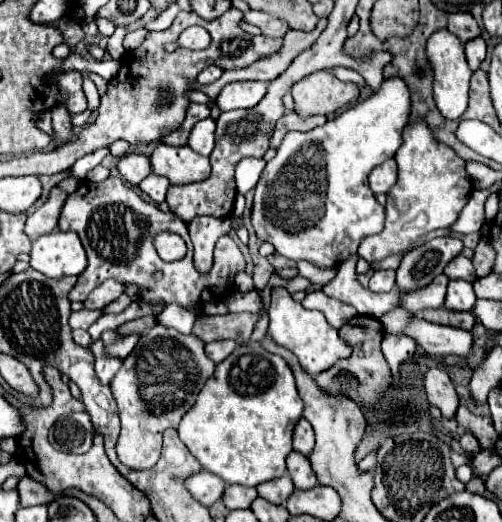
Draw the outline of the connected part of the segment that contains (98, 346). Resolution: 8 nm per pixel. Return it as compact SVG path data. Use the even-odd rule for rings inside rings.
M95 340L91 346L93 354L95 354L95 372L99 376L99 380L103 384L109 384L113 380L113 376L117 374L117 370L121 368L123 358L105 358L105 344L103 340Z

